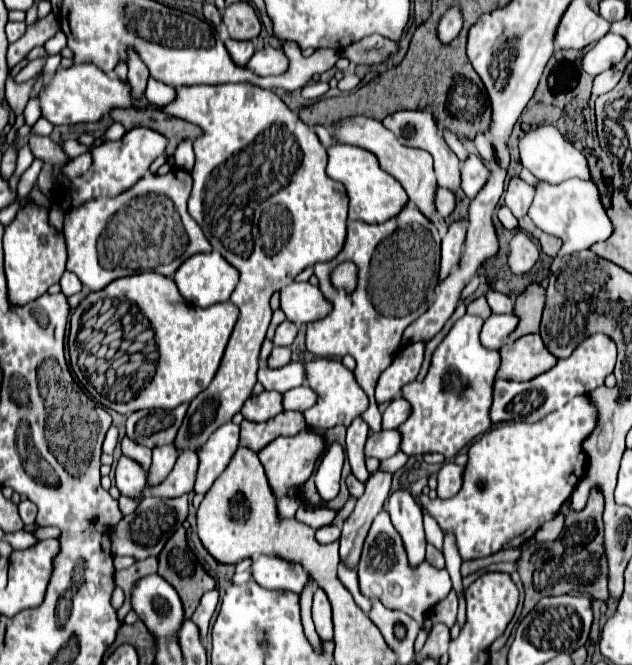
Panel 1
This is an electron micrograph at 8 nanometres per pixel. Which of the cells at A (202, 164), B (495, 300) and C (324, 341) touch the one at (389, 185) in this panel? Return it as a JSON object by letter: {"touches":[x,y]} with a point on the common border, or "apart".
{"A":{"touches":[337,181]},"B":"apart","C":{"touches":[380,222]}}

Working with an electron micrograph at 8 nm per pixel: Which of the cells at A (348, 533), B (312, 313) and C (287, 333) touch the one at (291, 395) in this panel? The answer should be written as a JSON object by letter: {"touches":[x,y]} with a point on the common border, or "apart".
{"A":"apart","B":"apart","C":"apart"}

